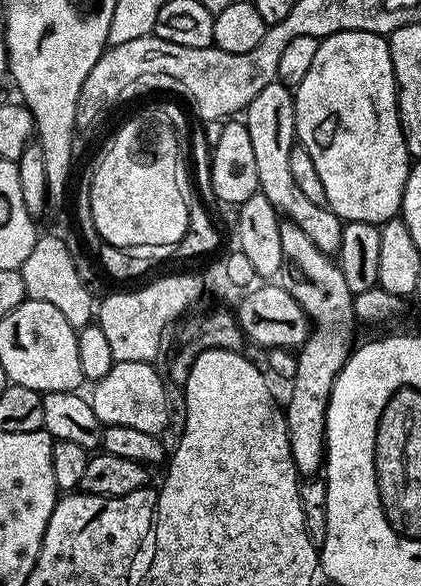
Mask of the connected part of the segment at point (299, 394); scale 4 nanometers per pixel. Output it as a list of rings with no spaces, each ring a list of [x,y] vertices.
[[[281,220],[280,230],[282,231],[282,267],[278,274],[278,284],[290,295],[294,295],[298,307],[306,311],[309,322],[312,326],[308,335],[308,340],[300,346],[296,353],[298,371],[294,379],[290,382],[292,394],[288,397],[286,404],[286,416],[288,419],[288,438],[290,439],[290,451],[294,455],[296,471],[301,478],[312,479],[323,470],[324,467],[324,432],[326,431],[326,411],[328,410],[328,400],[330,391],[334,387],[334,379],[342,371],[342,367],[352,354],[354,342],[352,336],[356,333],[358,322],[354,311],[354,295],[350,287],[346,287],[346,279],[342,276],[339,264],[329,254],[322,252],[313,240],[302,231],[293,221]]]

